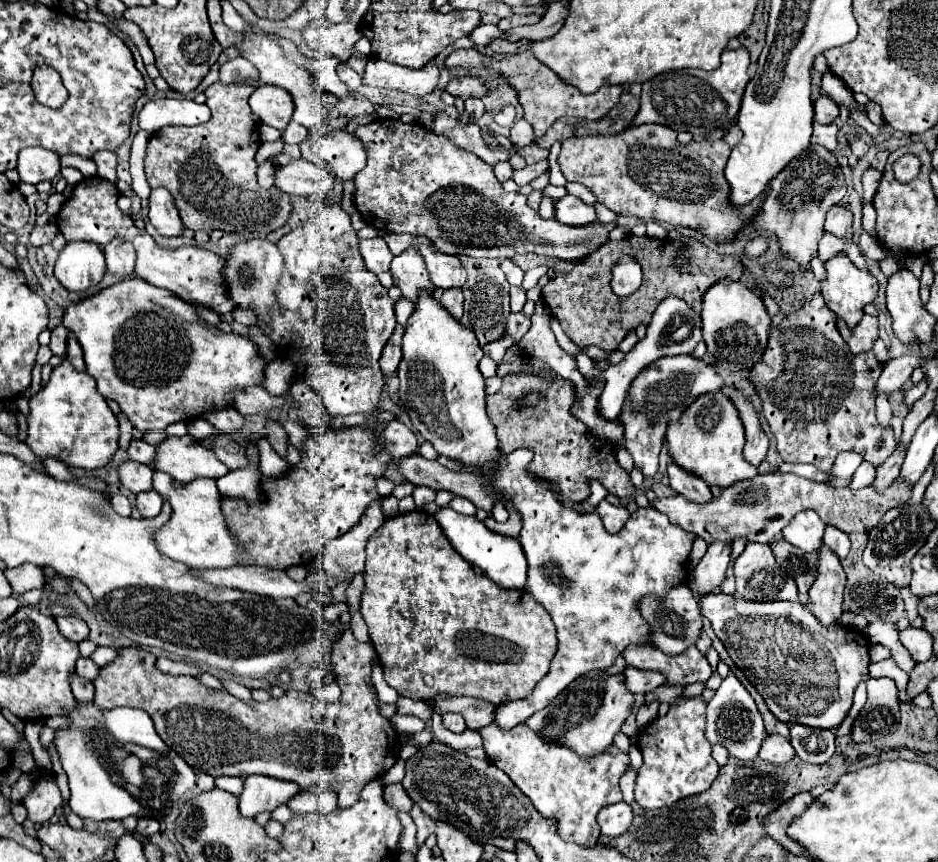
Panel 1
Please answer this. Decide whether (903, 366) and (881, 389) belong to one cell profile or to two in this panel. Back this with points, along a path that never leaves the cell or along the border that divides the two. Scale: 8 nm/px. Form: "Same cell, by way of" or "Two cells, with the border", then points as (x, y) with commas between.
Same cell, by way of (896, 378)

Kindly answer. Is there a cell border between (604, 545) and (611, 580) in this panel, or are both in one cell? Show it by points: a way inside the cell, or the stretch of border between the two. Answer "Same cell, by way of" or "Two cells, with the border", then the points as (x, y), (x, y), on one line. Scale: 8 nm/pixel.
Same cell, by way of (605, 574)

